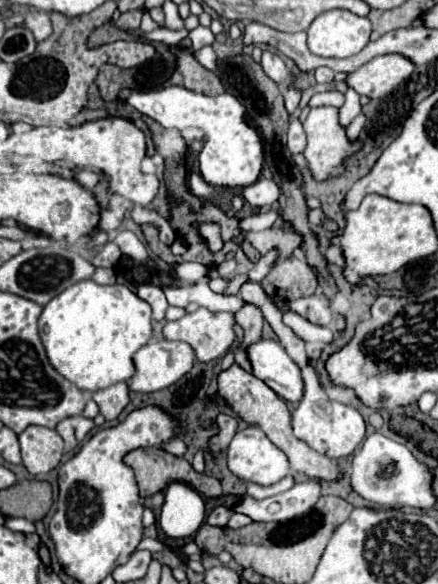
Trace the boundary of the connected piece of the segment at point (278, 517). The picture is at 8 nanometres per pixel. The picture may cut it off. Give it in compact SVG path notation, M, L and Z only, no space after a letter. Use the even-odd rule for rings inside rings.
M306 479L302 483L296 483L290 491L284 491L274 497L266 497L262 501L244 495L240 503L234 507L234 511L244 513L260 523L266 521L284 523L300 515L306 515L316 505L318 497L320 497L320 481Z

